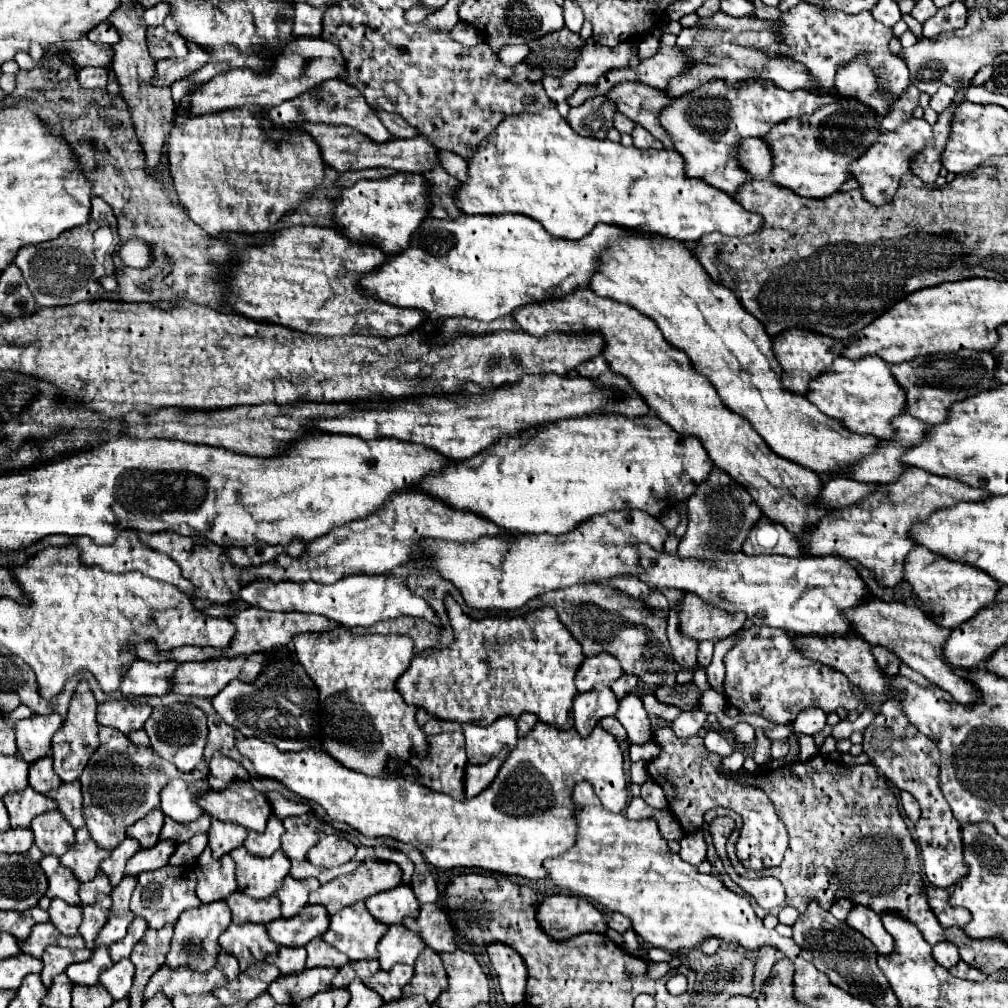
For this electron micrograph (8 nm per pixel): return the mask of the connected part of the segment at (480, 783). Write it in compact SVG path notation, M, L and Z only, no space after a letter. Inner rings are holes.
M503 752L503 756L495 756L493 760L489 760L483 766L467 766L467 772L465 772L465 794L467 794L467 798L475 798L479 792L483 792L493 782L493 778L497 776L505 758L507 758L507 754Z

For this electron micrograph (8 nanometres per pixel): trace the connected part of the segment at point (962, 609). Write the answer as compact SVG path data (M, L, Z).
M915 546L907 554L903 580L911 586L919 608L927 610L927 614L935 618L935 622L943 628L955 628L963 620L975 616L979 608L985 608L995 600L999 588L999 584L991 580L991 576L987 576L985 572L979 572L979 568L971 568L969 564L955 564L923 546Z

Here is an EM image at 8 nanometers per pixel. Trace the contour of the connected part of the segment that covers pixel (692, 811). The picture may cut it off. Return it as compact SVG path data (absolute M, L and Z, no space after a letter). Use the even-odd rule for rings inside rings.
M661 728L655 732L655 740L663 752L657 760L649 762L647 772L657 784L661 784L669 808L681 822L684 832L689 834L701 828L707 811L721 806L728 807L743 818L736 842L736 855L742 864L749 870L779 866L788 847L788 833L765 792L759 792L759 788L743 788L743 784L735 784L735 776L741 776L743 770L739 774L725 776L721 772L721 758L711 756L699 736L677 738L671 728Z

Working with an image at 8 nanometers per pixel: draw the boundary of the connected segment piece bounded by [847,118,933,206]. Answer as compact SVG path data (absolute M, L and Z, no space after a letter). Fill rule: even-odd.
M911 118L909 122L905 122L901 128L893 130L893 132L885 132L881 134L869 148L865 154L861 154L851 166L849 166L849 174L851 178L855 178L859 182L859 190L863 194L863 198L869 204L881 206L887 200L893 198L895 188L899 186L899 178L903 174L909 172L909 164L911 164L911 156L915 156L915 152L919 152L919 148L923 148L923 144L927 144L927 140L931 138L931 126L925 120L917 120Z

